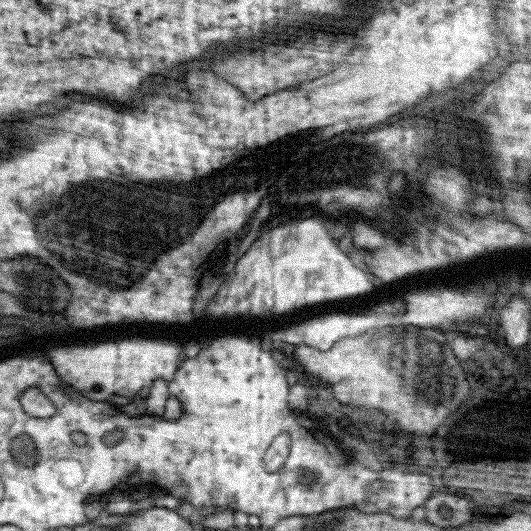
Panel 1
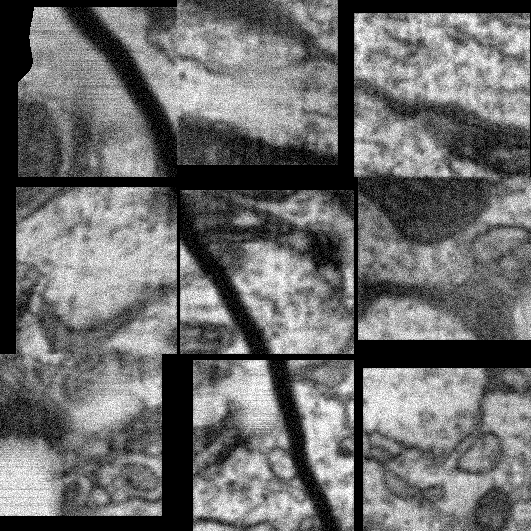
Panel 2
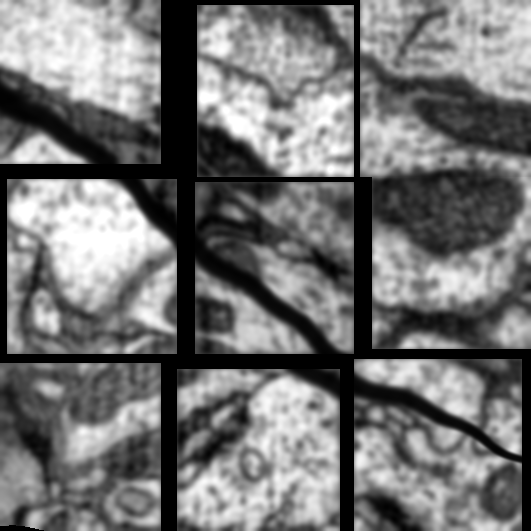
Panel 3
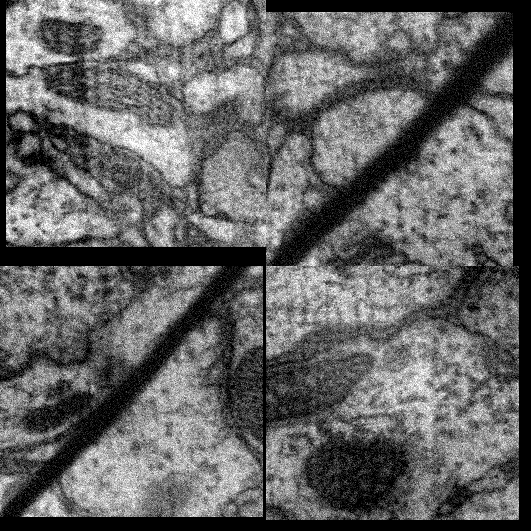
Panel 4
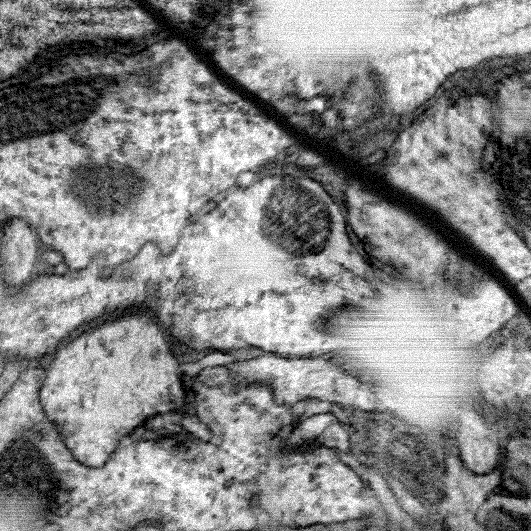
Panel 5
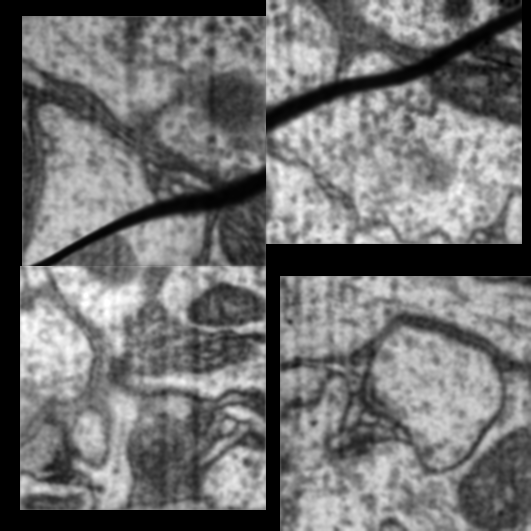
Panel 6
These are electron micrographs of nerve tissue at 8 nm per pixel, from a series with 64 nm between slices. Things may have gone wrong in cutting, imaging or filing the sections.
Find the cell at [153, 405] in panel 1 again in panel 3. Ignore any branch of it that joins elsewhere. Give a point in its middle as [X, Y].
[375, 413]

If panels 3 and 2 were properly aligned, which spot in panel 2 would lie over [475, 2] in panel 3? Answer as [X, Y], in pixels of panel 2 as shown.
[477, 22]

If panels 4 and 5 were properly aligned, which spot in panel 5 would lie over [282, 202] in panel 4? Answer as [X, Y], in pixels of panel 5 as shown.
[2, 434]

